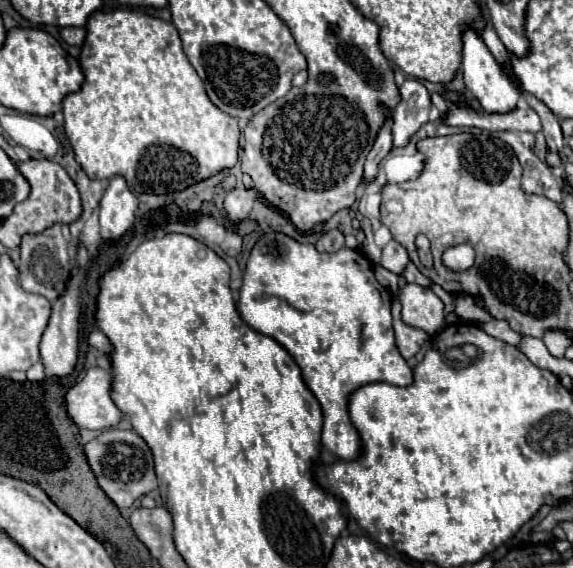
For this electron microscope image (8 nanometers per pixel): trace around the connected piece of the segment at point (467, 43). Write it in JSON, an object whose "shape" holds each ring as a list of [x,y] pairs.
{"shape":[[[467,30],[463,34],[463,78],[465,78],[467,90],[479,100],[483,112],[487,112],[487,114],[507,114],[507,112],[517,108],[519,90],[511,84],[511,80],[505,76],[505,72],[499,68],[499,64],[491,56],[485,42],[473,30]]]}

